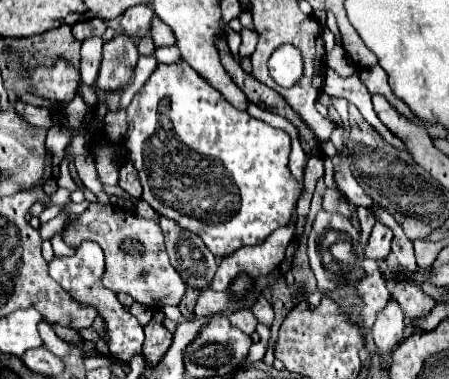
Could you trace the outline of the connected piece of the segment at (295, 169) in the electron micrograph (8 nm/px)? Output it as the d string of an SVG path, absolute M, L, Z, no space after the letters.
M292 139L292 147L290 147L290 173L296 181L304 183L304 167L306 167L306 155L302 151L302 145L298 139Z

